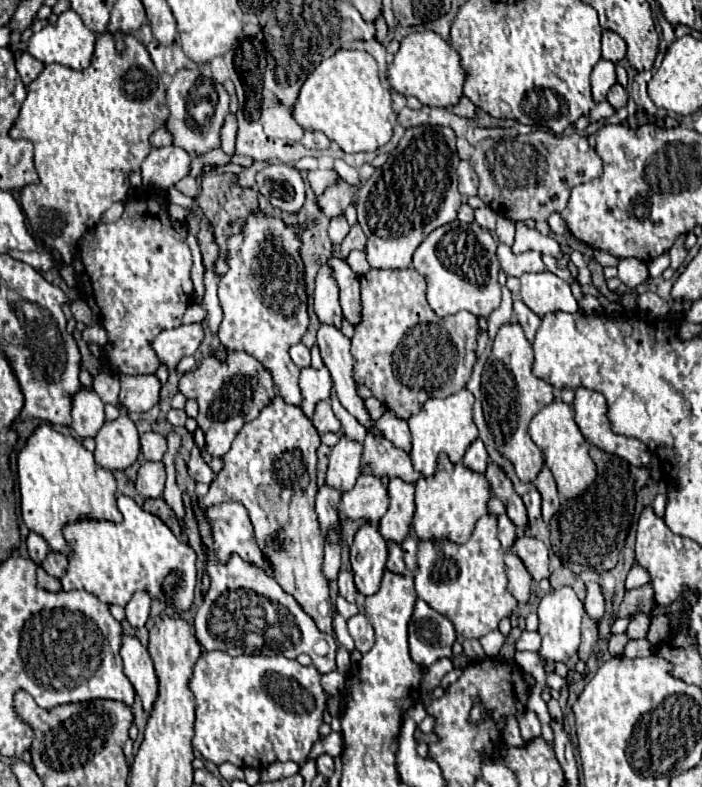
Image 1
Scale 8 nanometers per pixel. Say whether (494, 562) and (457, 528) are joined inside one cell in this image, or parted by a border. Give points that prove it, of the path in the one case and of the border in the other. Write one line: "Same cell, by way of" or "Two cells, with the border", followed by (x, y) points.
Two cells, with the border (419, 541), (449, 539), (454, 541), (454, 543), (466, 543), (474, 534), (478, 519), (489, 512)

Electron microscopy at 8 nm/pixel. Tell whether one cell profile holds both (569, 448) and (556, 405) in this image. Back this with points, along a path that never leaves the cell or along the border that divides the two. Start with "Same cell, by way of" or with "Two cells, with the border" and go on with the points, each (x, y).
Same cell, by way of (572, 435)

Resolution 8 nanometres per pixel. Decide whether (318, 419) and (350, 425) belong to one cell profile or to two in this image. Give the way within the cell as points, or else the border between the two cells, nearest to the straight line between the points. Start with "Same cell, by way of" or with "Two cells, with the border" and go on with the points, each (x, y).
Two cells, with the border (331, 400), (333, 412), (336, 414), (336, 417), (340, 420), (341, 423), (341, 432)

